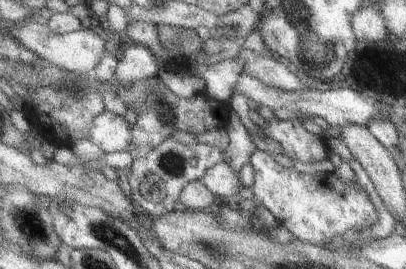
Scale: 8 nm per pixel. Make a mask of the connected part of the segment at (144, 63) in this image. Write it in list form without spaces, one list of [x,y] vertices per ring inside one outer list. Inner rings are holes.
[[[136,44],[126,46],[117,58],[113,77],[122,84],[130,84],[156,74],[157,69],[151,51],[143,44]]]

